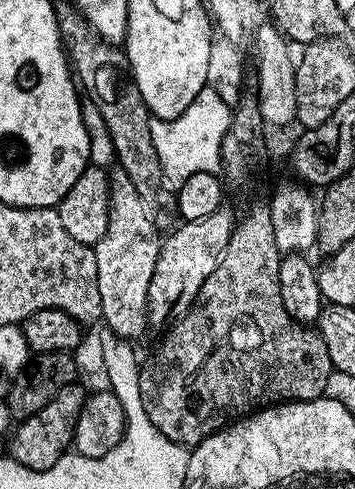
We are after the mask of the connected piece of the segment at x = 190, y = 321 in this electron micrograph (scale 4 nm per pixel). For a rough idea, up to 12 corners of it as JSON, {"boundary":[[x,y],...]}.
{"boundary":[[270,204],[237,216],[188,313],[138,372],[197,445],[321,399],[336,365],[284,309]]}

